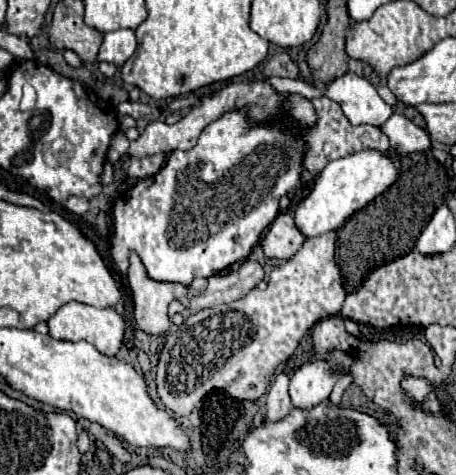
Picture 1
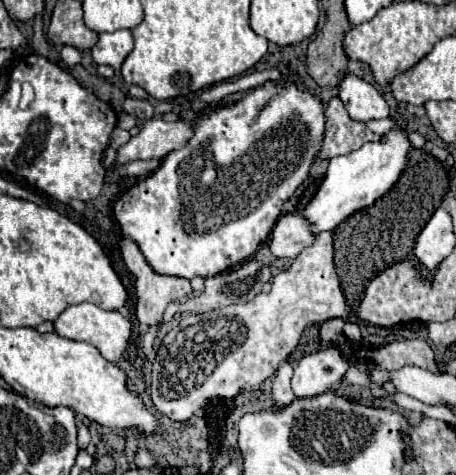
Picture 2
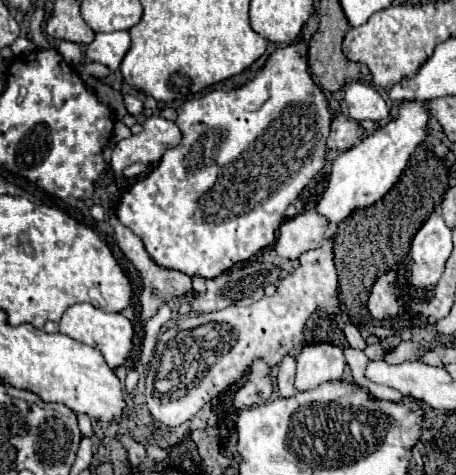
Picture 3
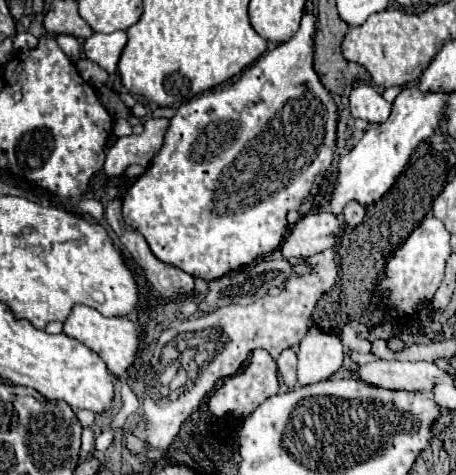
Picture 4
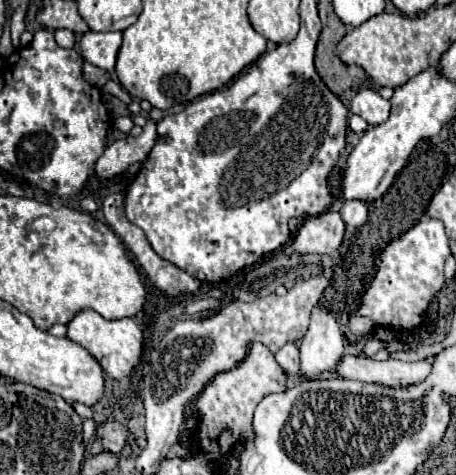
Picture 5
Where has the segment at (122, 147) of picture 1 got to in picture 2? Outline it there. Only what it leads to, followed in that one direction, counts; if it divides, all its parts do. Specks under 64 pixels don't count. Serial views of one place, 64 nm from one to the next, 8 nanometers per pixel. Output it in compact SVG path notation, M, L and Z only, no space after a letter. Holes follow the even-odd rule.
M116 128L116 130L112 132L112 136L110 136L110 148L118 150L118 148L124 146L128 140L130 140L130 134L128 134L126 130L122 130L122 128Z

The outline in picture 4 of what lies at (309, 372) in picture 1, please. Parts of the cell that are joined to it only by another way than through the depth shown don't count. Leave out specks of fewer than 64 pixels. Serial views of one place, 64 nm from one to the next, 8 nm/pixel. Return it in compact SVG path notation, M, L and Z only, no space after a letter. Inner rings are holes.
M312 326L298 348L298 384L308 386L328 380L342 368L344 348L336 334Z

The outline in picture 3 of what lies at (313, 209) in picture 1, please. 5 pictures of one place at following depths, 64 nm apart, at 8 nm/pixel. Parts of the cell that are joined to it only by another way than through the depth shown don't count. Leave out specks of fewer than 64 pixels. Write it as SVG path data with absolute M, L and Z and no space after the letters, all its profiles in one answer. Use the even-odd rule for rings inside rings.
M404 102L398 118L390 120L380 130L370 132L358 146L338 154L338 158L332 162L328 186L314 206L314 210L328 220L330 228L338 226L354 210L372 206L392 188L392 184L396 184L408 164L410 154L426 138L426 122L428 110L422 102Z

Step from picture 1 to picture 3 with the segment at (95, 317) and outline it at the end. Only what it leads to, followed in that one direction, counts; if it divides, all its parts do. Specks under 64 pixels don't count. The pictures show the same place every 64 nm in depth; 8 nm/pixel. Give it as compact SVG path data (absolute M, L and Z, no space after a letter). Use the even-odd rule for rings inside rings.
M88 302L70 306L58 322L58 332L74 338L78 342L84 342L88 346L98 348L110 368L122 366L132 352L132 338L134 338L132 322L128 318L124 318L120 312L104 312L104 310L100 310Z

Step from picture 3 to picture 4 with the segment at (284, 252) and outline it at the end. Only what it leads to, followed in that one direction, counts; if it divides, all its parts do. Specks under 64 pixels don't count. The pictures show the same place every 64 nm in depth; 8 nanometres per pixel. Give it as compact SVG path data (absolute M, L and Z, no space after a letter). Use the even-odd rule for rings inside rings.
M310 210L294 226L288 228L286 238L280 244L284 258L306 258L336 244L342 220L328 210Z

